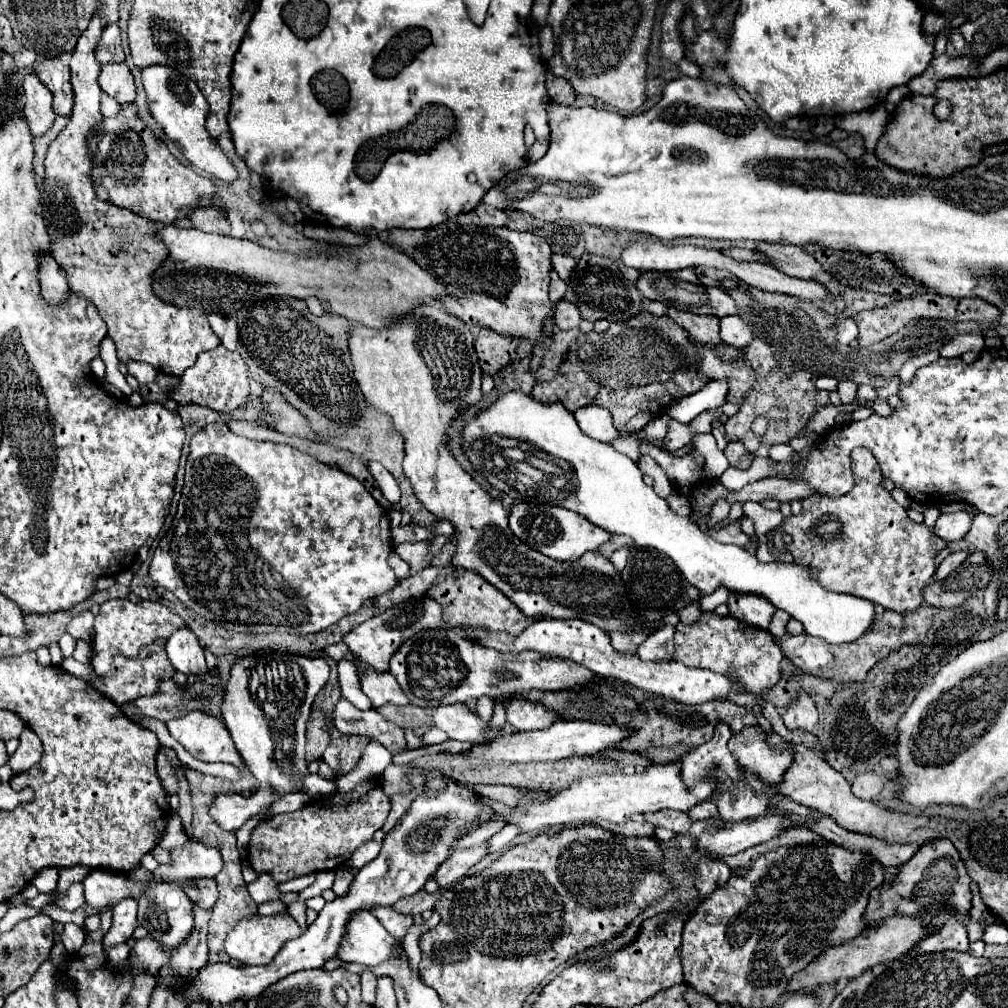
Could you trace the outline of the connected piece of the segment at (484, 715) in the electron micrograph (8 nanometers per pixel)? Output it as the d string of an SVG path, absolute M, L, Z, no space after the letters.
M480 697L478 703L476 703L476 711L478 711L478 717L482 721L488 721L492 717L492 699L490 697Z

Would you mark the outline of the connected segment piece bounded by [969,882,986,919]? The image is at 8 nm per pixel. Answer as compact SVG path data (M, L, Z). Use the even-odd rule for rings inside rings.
M974 882L971 883L971 890L973 894L973 899L972 899L972 907L969 913L974 919L979 919L981 917L982 912L986 909L986 907L982 902L978 885L976 883Z

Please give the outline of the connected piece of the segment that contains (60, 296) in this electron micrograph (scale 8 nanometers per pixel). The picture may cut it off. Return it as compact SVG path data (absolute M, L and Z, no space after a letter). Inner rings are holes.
M50 255L40 257L38 277L40 277L42 297L48 305L62 305L68 299L68 283L64 269Z

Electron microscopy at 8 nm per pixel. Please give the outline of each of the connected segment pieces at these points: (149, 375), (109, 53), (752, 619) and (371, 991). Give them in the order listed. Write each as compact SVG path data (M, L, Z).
M128 363L128 373L134 375L138 381L142 383L156 383L156 377L158 377L158 371L148 365L148 363Z
M116 23L104 27L102 31L102 39L96 47L96 61L98 63L120 63L124 61L124 51L120 45L120 29Z
M730 595L728 607L732 617L740 617L744 623L754 625L758 629L766 629L774 615L774 607L764 603L762 599L756 599L754 595L746 595L740 599L736 599L736 595Z
M372 971L360 973L360 985L362 985L362 999L368 1005L374 1005L376 999L377 977Z

